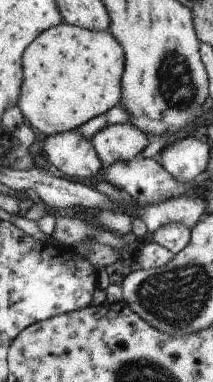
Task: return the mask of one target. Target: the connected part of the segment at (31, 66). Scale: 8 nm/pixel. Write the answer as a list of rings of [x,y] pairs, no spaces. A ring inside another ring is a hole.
[[[63,21],[49,26],[25,48],[23,52],[22,80],[16,106],[25,122],[43,135],[76,130],[86,121],[105,113],[120,103],[120,79],[124,70],[123,50],[107,30],[88,30]]]

